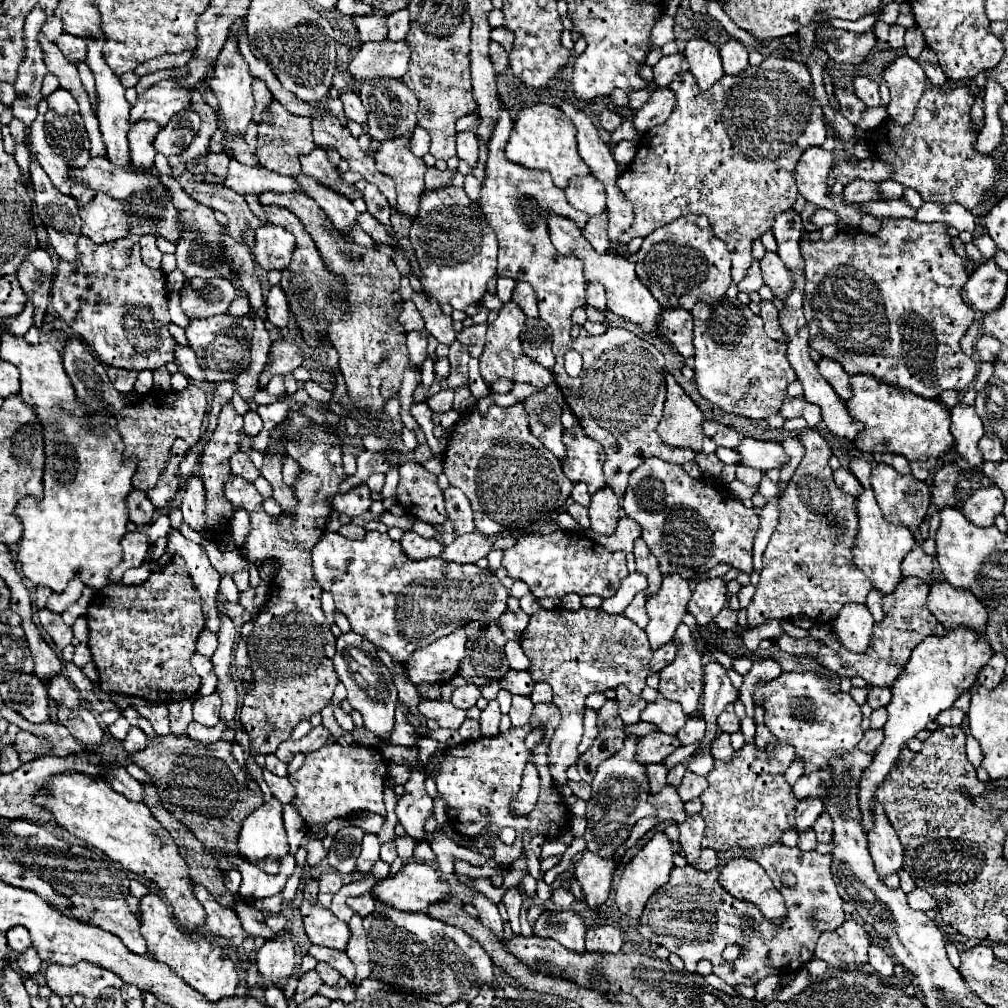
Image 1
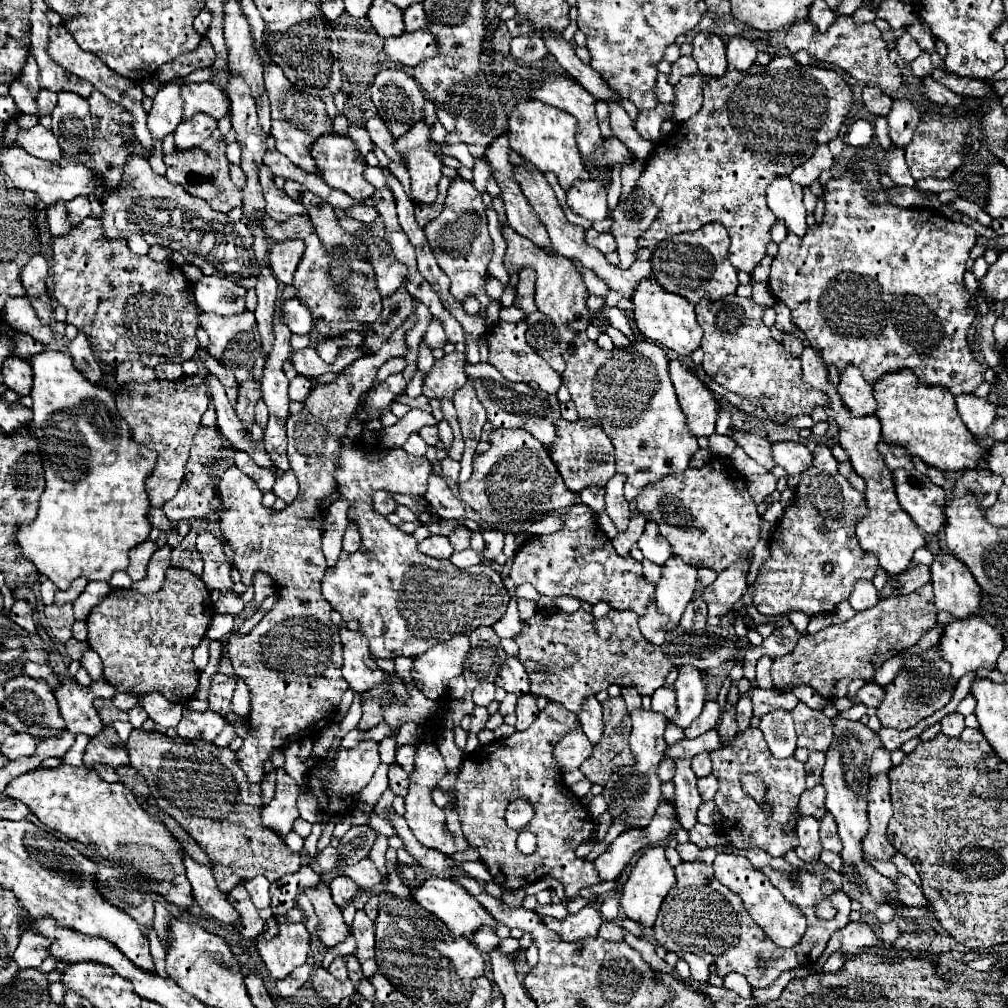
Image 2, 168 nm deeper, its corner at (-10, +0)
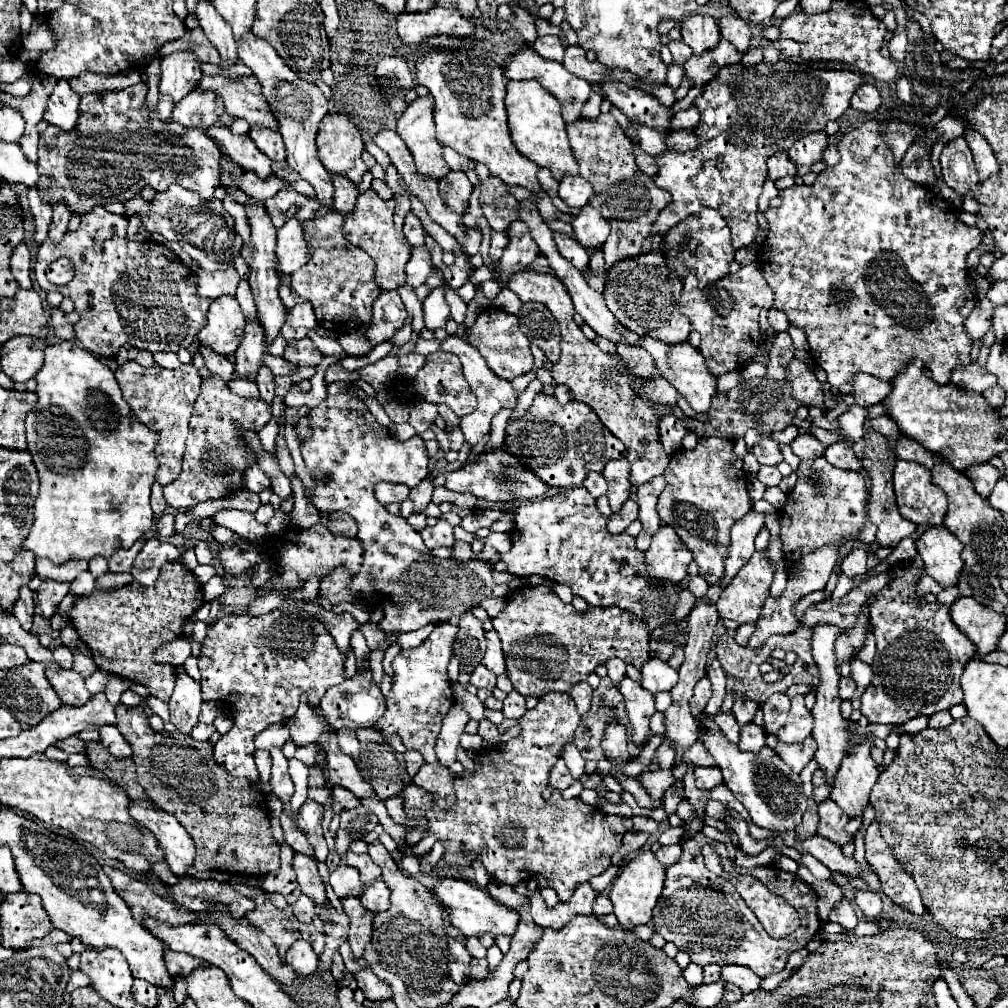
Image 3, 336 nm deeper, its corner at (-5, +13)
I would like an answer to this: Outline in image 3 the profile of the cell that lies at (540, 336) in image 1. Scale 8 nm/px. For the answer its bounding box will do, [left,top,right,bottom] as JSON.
[516,302,560,364]

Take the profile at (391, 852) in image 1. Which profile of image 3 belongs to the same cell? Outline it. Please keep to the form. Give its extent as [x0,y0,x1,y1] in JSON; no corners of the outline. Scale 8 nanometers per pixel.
[368,842,448,996]

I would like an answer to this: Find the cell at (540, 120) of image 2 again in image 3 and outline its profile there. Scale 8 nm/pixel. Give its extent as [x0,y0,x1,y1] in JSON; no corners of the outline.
[506,80,578,180]

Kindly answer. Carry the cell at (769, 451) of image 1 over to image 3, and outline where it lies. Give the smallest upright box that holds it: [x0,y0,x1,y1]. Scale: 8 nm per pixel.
[790,434,826,460]

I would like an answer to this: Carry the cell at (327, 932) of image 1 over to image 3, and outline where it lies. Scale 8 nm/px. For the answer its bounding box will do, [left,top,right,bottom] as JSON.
[292,854,328,906]

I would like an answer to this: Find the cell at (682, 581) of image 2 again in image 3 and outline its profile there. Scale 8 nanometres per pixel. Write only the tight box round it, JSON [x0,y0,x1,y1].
[644,524,692,584]

